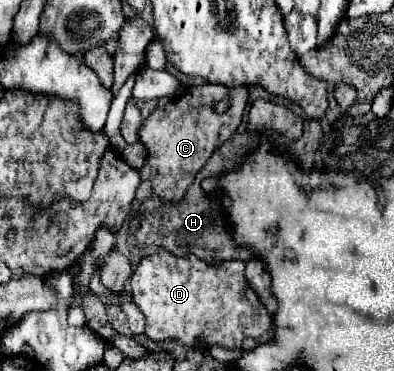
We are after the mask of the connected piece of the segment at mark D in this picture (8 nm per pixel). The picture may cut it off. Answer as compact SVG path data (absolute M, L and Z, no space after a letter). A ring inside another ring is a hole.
M159 247L137 265L131 275L131 293L147 319L145 335L155 341L175 337L193 347L197 337L205 337L207 345L241 349L243 337L257 339L273 325L273 317L249 287L245 279L245 263L239 259L223 261L221 267L209 267L195 255L175 257Z

